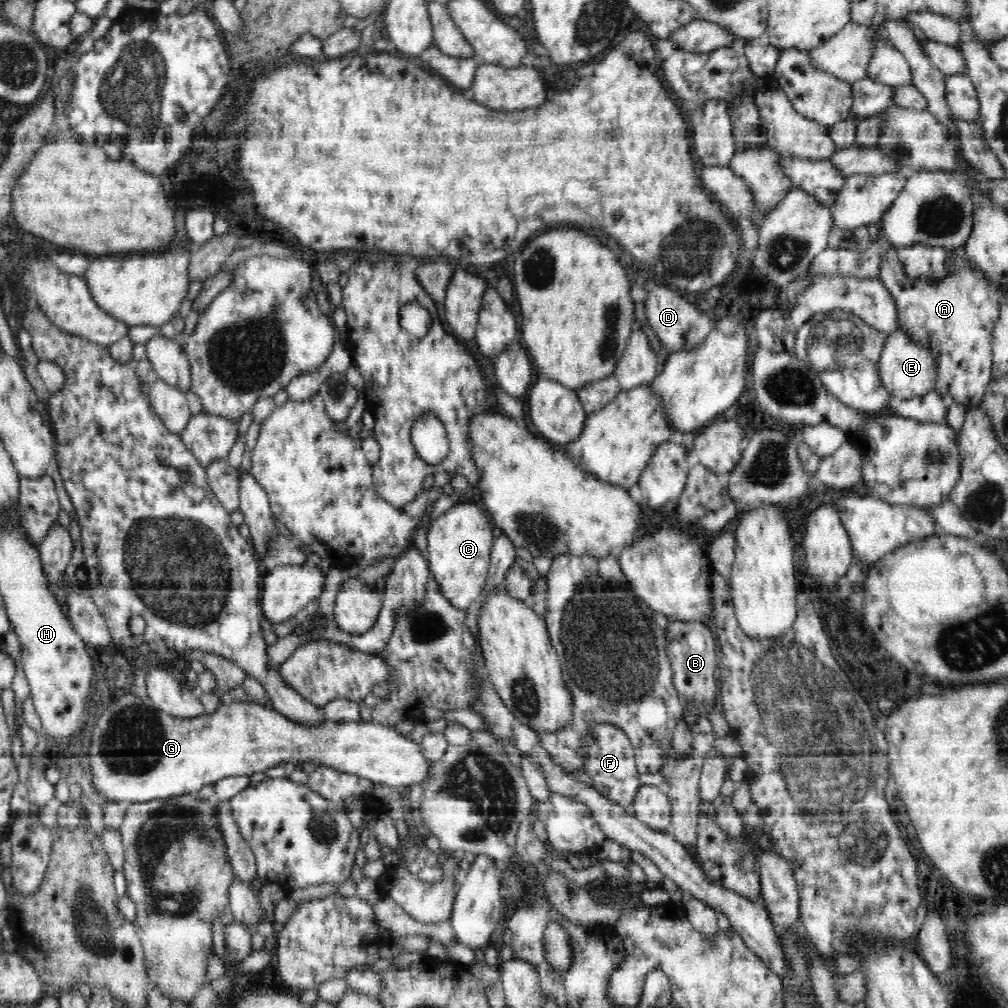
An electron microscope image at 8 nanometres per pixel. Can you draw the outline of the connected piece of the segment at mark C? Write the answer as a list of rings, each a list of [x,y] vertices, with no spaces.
[[[467,497],[433,520],[427,530],[427,561],[431,576],[438,581],[443,597],[456,610],[467,611],[482,594],[490,568],[493,532],[481,503]]]

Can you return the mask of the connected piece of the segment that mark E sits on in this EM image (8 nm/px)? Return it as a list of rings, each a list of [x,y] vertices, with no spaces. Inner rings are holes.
[[[902,329],[891,332],[885,342],[880,360],[878,360],[878,376],[893,399],[910,399],[935,391],[935,364],[930,350],[922,348]]]

